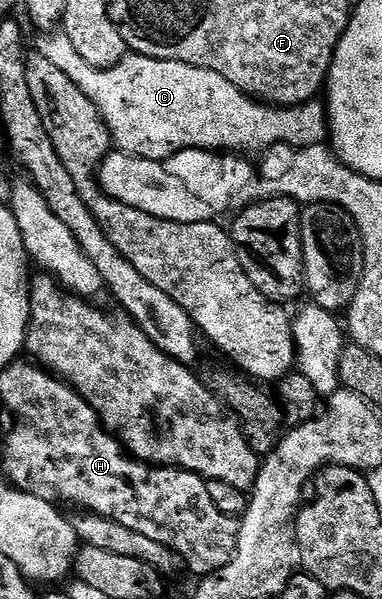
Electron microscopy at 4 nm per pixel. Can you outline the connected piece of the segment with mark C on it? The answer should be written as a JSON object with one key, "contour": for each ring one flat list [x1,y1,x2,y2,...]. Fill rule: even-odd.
{"contour":[[54,30,47,40,42,40,36,49,37,55,48,58,52,66,64,70,76,86,100,110,103,122,108,126,113,147,149,160,168,160,189,148,221,150,235,154,262,152,273,144,291,144,291,149,307,148,323,143,328,136,328,108,325,103,311,102,293,106,271,106,261,100,252,100,232,82,220,78,212,70,188,66,184,62,168,62,137,54,127,54,114,68,93,68,76,54,76,46,66,36,65,31]]}

